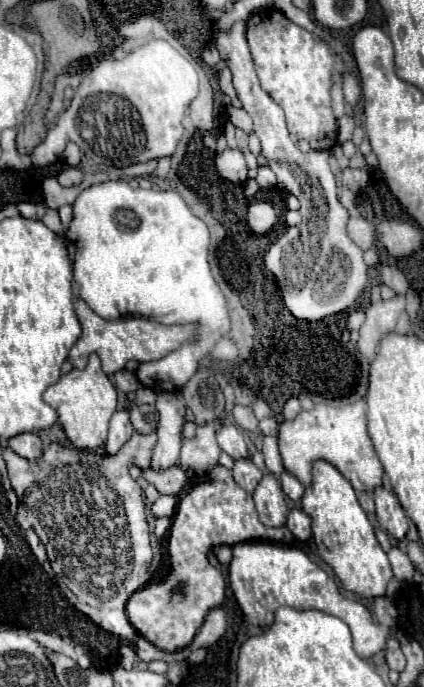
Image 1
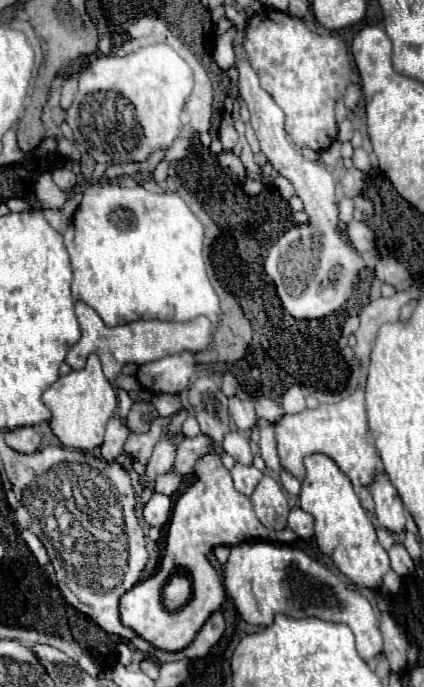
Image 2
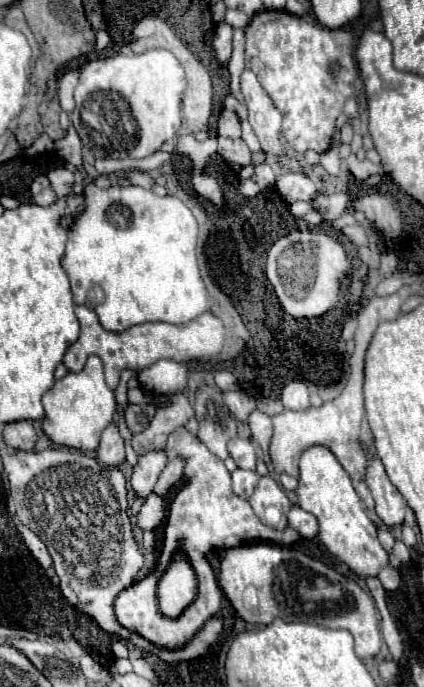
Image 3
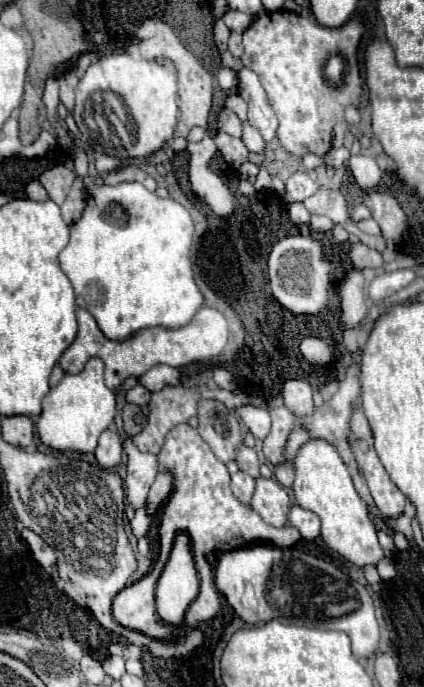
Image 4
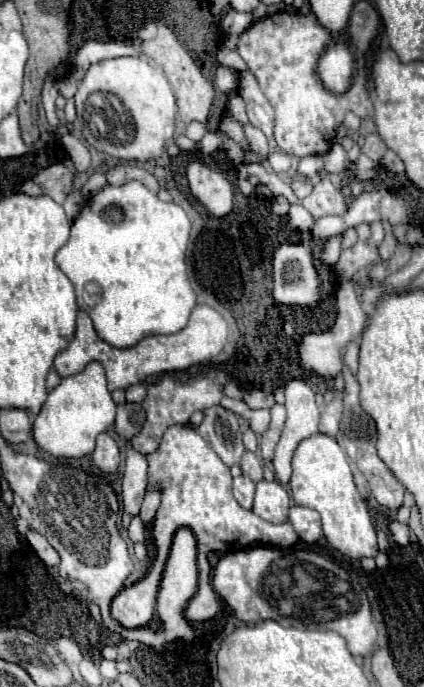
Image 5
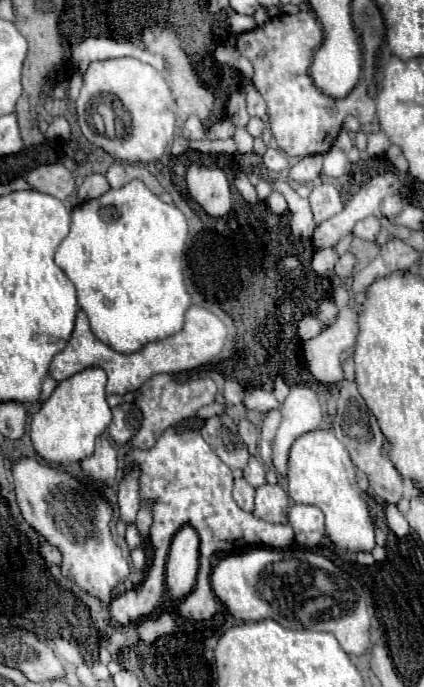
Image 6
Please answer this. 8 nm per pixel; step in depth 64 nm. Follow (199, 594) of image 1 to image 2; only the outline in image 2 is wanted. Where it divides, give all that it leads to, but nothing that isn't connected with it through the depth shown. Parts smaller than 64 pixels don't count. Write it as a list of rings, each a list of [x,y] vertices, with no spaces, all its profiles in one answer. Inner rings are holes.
[[[204,454],[194,464],[196,482],[188,486],[172,508],[172,518],[168,524],[168,536],[166,536],[166,550],[160,562],[160,570],[150,576],[148,580],[138,582],[132,586],[124,596],[120,598],[120,620],[124,626],[132,628],[138,636],[148,640],[160,650],[166,652],[178,652],[184,650],[202,624],[208,620],[212,612],[216,612],[222,606],[224,600],[224,584],[222,576],[212,568],[206,554],[216,546],[236,546],[246,540],[272,540],[278,544],[292,544],[298,540],[298,536],[288,528],[284,532],[268,530],[260,524],[256,518],[250,498],[236,492],[232,484],[230,472],[224,468],[218,454]],[[288,532],[288,536],[286,536]],[[176,570],[190,572],[192,578],[192,600],[184,604],[178,612],[168,612],[162,604],[162,586],[168,582],[168,578]]]

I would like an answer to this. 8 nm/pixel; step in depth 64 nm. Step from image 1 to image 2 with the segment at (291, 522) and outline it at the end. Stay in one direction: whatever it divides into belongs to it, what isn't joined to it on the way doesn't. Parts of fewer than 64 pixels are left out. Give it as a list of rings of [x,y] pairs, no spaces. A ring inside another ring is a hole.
[[[292,508],[288,514],[288,528],[292,528],[300,538],[310,538],[314,534],[314,518],[302,508]]]

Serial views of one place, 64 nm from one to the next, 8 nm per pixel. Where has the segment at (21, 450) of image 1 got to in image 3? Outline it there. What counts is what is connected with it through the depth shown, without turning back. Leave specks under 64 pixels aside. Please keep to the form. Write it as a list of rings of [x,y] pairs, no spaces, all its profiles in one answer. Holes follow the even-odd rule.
[[[18,420],[4,424],[4,442],[18,450],[34,450],[36,444],[36,430],[30,420]]]

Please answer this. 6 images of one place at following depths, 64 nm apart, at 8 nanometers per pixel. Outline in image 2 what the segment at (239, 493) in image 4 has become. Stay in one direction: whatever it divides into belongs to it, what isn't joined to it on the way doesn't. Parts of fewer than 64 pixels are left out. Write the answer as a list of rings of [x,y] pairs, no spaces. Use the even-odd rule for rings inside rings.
[[[236,464],[234,470],[232,470],[232,478],[234,478],[234,488],[244,494],[244,496],[250,496],[256,488],[256,484],[262,480],[262,472],[256,470],[254,466],[242,466],[242,464]]]

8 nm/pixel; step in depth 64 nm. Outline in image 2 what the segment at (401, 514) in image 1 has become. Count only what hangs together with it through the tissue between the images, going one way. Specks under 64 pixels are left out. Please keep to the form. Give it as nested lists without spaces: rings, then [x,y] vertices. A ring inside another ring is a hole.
[[[376,472],[372,484],[368,486],[372,492],[372,498],[376,502],[376,518],[378,522],[388,528],[390,532],[402,532],[404,530],[404,504],[392,486],[390,478],[384,472]]]

